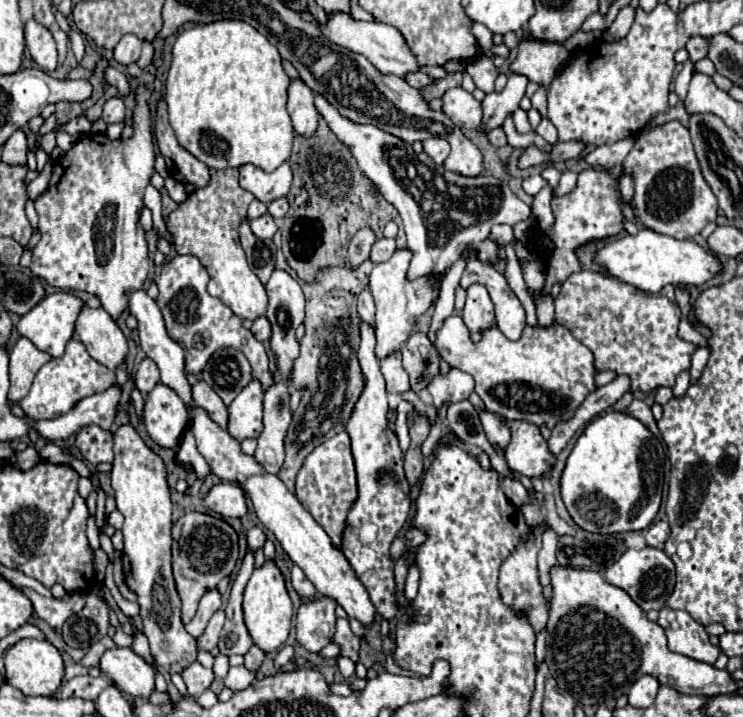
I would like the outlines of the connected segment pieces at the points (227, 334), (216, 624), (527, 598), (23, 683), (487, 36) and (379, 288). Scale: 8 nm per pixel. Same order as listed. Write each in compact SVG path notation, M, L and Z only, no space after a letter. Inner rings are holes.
M193 255L173 257L163 265L161 275L157 277L157 287L159 287L157 305L163 313L169 337L187 349L187 357L185 357L187 373L201 373L207 359L217 349L235 347L247 355L253 367L253 377L263 383L263 389L267 389L273 379L271 379L265 347L253 337L249 329L241 325L241 319L233 315L233 311L225 303L221 303L221 299L207 293L207 283L209 283L209 275L205 267L199 263L199 259Z
M219 609L213 613L213 617L209 619L207 623L207 629L205 633L197 639L197 645L205 651L213 651L219 643L219 635L221 635L221 629L223 629L223 623L225 623L225 613Z
M533 529L527 537L527 541L523 545L519 545L515 549L515 553L505 559L505 563L501 565L501 575L499 575L499 591L501 591L501 599L503 603L507 603L513 609L529 609L529 623L533 625L533 629L539 633L545 623L547 623L547 607L545 607L545 599L541 595L541 585L539 585L539 575L537 575L537 553L541 549L541 535Z
M21 639L17 641L5 657L5 679L9 685L21 689L25 695L53 695L63 681L65 665L59 649L55 649L49 641L37 639Z
M477 23L477 25L473 25L473 35L477 37L477 41L479 41L479 45L481 45L481 51L489 57L489 59L493 59L495 55L493 55L493 33L485 27L485 25L481 25L481 23Z
M397 249L395 255L389 261L375 265L373 271L371 271L369 289L371 289L371 295L375 299L375 307L377 307L377 315L375 315L375 337L377 337L375 355L379 359L385 359L393 351L401 349L401 345L409 339L415 321L437 299L439 289L441 289L439 283L433 277L407 281L405 275L407 275L409 261L411 261L411 251L409 249Z

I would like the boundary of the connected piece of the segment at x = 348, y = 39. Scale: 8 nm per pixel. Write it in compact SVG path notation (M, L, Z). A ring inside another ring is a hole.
M335 13L327 21L327 25L321 27L321 31L329 41L333 41L353 53L365 55L385 75L397 75L403 79L405 75L417 73L421 69L417 63L417 57L413 55L413 51L409 51L409 45L405 43L403 35L395 27L389 27L385 23L367 23L367 21L357 21L345 13Z

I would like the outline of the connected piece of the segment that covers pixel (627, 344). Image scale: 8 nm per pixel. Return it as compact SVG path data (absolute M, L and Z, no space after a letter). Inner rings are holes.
M591 271L573 273L561 285L555 301L555 321L593 351L595 367L599 371L613 369L617 375L629 375L631 391L645 393L657 387L673 387L675 377L689 369L691 355L697 347L677 337L679 317L681 311L673 287L649 295L629 283Z

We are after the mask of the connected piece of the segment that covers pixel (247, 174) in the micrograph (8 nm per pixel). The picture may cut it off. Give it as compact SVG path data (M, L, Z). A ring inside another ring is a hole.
M283 163L273 173L265 173L255 165L239 167L239 183L243 189L255 195L255 199L263 203L271 203L273 199L287 197L293 181L293 171L289 163Z

